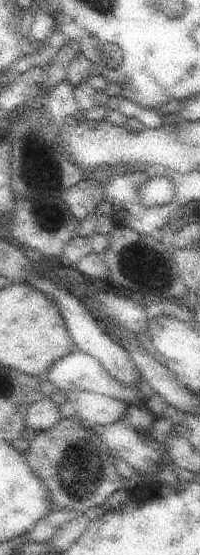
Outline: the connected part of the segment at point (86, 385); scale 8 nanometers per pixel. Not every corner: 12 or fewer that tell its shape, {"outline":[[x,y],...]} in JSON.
{"outline":[[74,349],[44,375],[58,393],[88,391],[126,405],[142,395]]}

